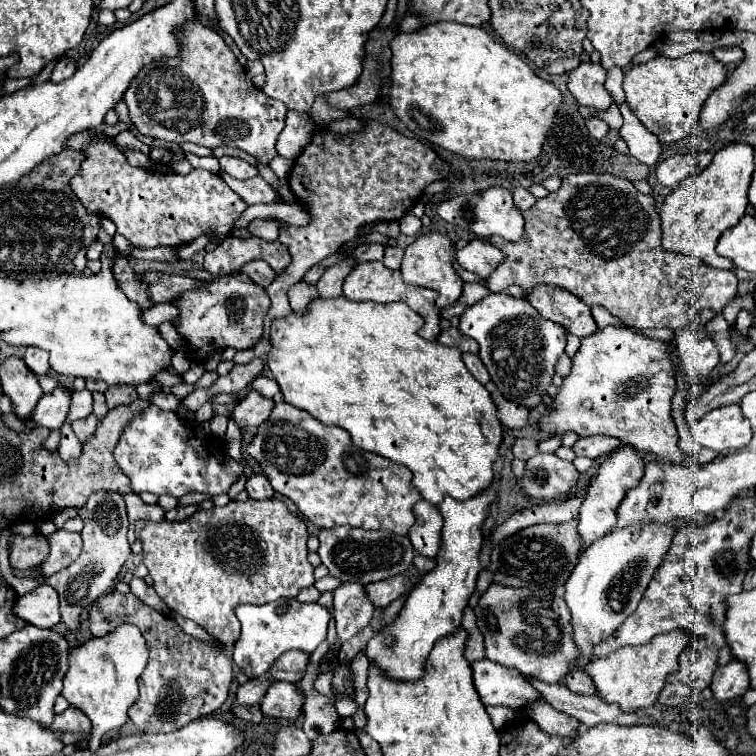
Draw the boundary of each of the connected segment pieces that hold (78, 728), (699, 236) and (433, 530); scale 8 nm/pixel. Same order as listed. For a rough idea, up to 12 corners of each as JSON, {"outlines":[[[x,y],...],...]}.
{"outlines":[[[67,707],[55,715],[51,729],[87,733],[91,721],[81,709]],[[733,143],[661,205],[661,245],[733,269],[715,245],[747,207],[755,149]],[[425,499],[415,505],[409,539],[419,555],[435,557],[443,517]]]}

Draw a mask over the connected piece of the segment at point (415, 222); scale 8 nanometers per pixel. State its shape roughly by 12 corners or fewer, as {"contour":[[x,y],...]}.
{"contour":[[405,215],[401,219],[401,233],[415,235],[421,231],[417,217]]}

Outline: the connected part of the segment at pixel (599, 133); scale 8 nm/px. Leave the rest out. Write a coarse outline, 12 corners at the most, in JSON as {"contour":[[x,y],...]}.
{"contour":[[595,117],[585,119],[585,127],[595,139],[609,131],[607,123]]}

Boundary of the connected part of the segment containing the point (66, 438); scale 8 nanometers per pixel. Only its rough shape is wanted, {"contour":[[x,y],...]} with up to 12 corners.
{"contour":[[69,423],[61,427],[57,451],[63,461],[81,455],[81,441]]}

